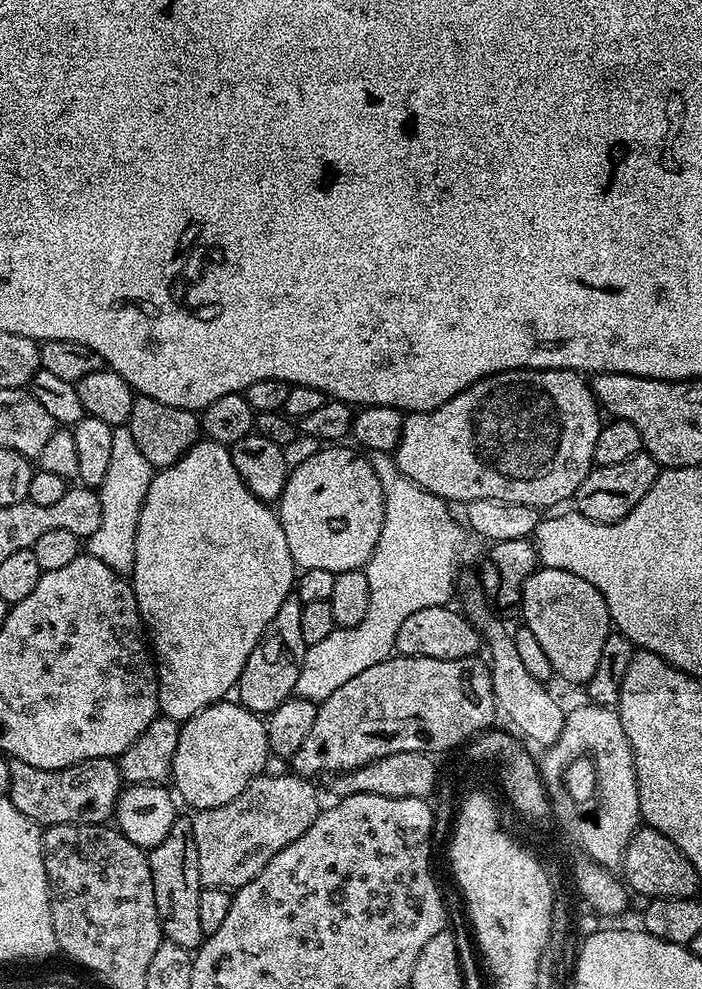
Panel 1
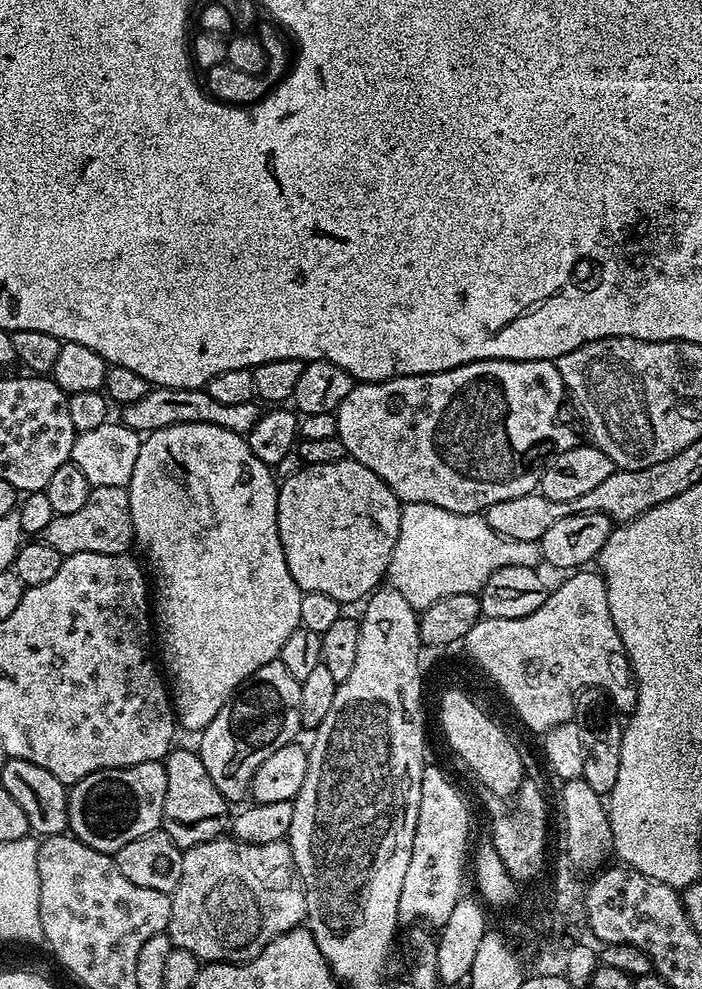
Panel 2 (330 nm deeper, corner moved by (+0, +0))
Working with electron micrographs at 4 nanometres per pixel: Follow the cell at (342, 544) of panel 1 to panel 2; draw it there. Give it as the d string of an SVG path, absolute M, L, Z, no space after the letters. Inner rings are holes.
M345 458L338 462L326 462L325 464L310 464L301 466L293 476L283 477L279 490L278 534L282 538L282 550L286 554L286 566L290 566L290 574L294 578L294 582L298 582L301 593L330 594L330 598L334 598L340 605L348 606L348 604L354 603L355 600L361 599L360 601L363 601L365 597L381 587L388 570L388 563L394 554L394 542L398 542L402 502L393 494L390 486L386 486L386 482L382 482L382 478L378 478L378 474L374 474L374 470L362 466L362 462L351 458Z

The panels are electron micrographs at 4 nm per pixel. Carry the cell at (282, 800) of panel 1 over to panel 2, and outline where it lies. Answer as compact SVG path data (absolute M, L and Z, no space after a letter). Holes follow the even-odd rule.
M225 834L210 842L183 849L182 878L171 892L172 909L166 929L173 948L190 950L202 962L244 964L252 960L274 938L291 928L301 927L304 915L304 893L298 883L287 840L247 844Z

